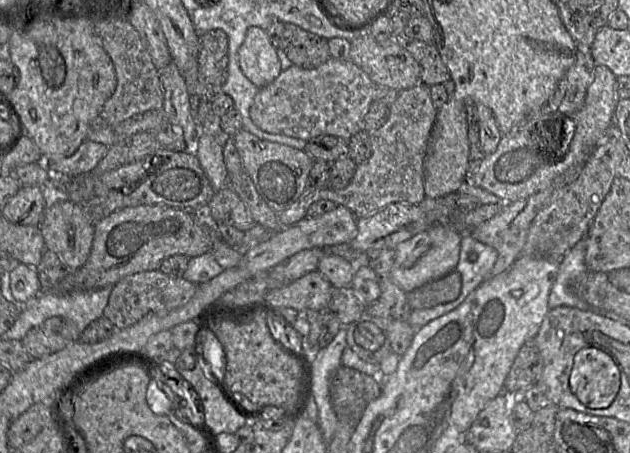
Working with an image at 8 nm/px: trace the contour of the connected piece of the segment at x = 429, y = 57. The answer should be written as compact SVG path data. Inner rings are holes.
M395 34L395 41L407 50L418 62L421 68L421 83L432 86L443 84L451 79L448 67L434 43L411 38L406 34Z

